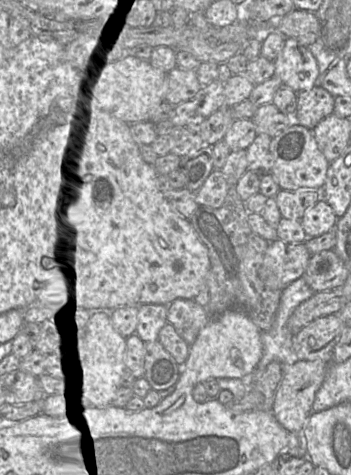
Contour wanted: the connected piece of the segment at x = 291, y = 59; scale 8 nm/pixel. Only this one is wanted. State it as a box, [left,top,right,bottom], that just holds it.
[273,39,319,93]

